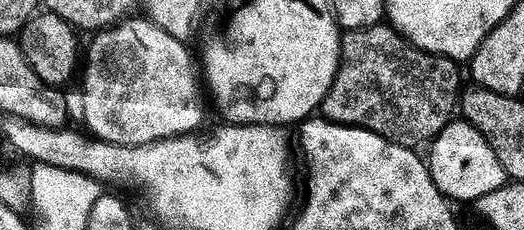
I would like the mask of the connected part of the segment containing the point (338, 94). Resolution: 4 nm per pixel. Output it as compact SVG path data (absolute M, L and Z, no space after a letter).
M389 23L346 32L338 73L320 112L333 124L363 128L415 150L429 145L455 119L463 91L459 61L420 50Z

